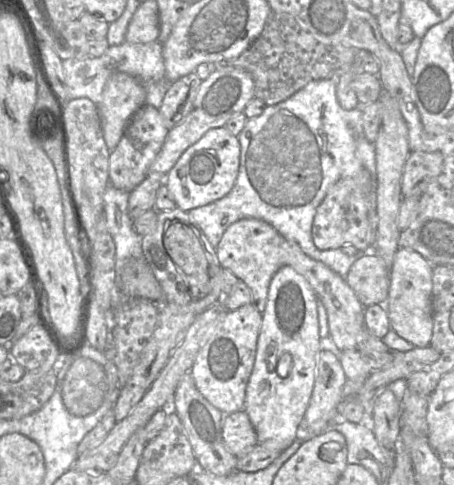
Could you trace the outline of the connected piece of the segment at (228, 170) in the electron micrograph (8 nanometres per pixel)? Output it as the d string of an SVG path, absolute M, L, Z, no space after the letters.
M225 127L210 129L180 156L165 176L164 183L173 195L178 208L183 211L210 204L226 196L233 188L240 167L238 137Z

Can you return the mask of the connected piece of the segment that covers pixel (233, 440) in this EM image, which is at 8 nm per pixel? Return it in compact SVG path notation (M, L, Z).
M244 409L225 415L222 436L227 448L236 457L251 451L259 443L256 430Z

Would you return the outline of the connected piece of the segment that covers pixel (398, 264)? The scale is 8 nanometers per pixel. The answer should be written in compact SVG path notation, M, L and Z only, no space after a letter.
M400 248L389 267L389 292L384 304L390 327L400 337L417 348L430 345L433 333L432 316L432 271L434 266L418 252Z

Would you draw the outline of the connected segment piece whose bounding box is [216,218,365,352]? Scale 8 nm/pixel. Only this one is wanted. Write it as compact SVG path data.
M241 219L228 227L218 244L217 257L222 268L230 270L240 281L243 281L252 291L253 305L263 313L267 304L270 282L275 273L283 266L291 266L304 276L317 297L323 302L328 315L329 333L340 352L357 349L358 335L364 327L364 306L347 284L345 278L334 272L324 263L314 260L304 253L298 243L286 239L271 224L255 219Z

